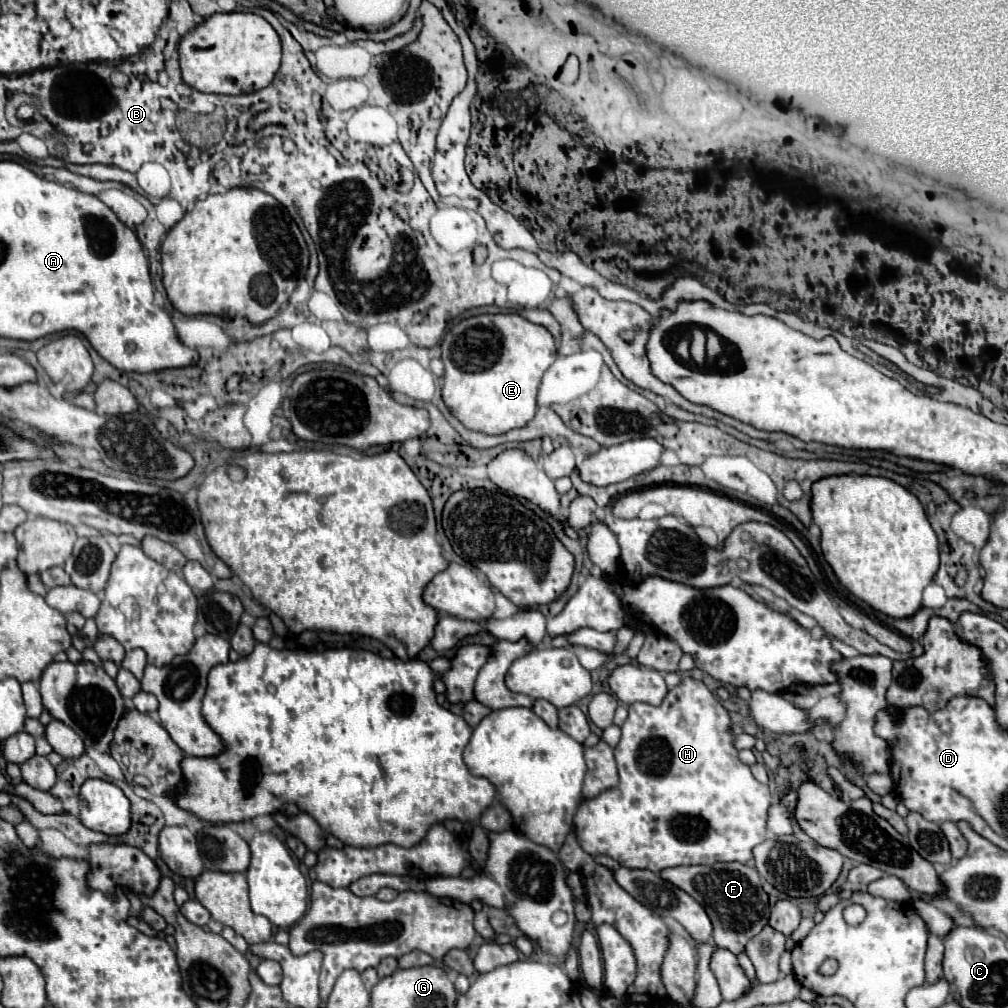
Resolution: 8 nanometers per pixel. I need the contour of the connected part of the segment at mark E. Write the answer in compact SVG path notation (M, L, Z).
M497 313L497 315L477 315L455 323L443 339L443 363L445 363L445 383L443 401L449 411L473 431L501 435L509 429L525 427L537 413L537 389L543 373L551 367L557 357L557 347L553 335L517 313Z

